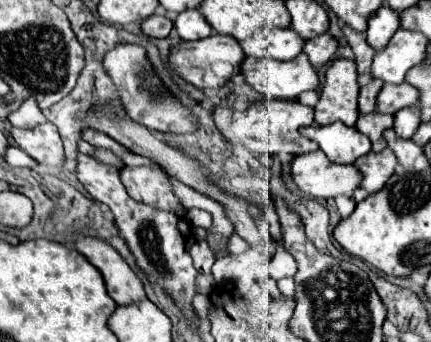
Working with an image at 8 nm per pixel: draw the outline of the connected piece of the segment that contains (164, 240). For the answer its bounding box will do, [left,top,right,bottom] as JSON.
[77,154,197,312]

